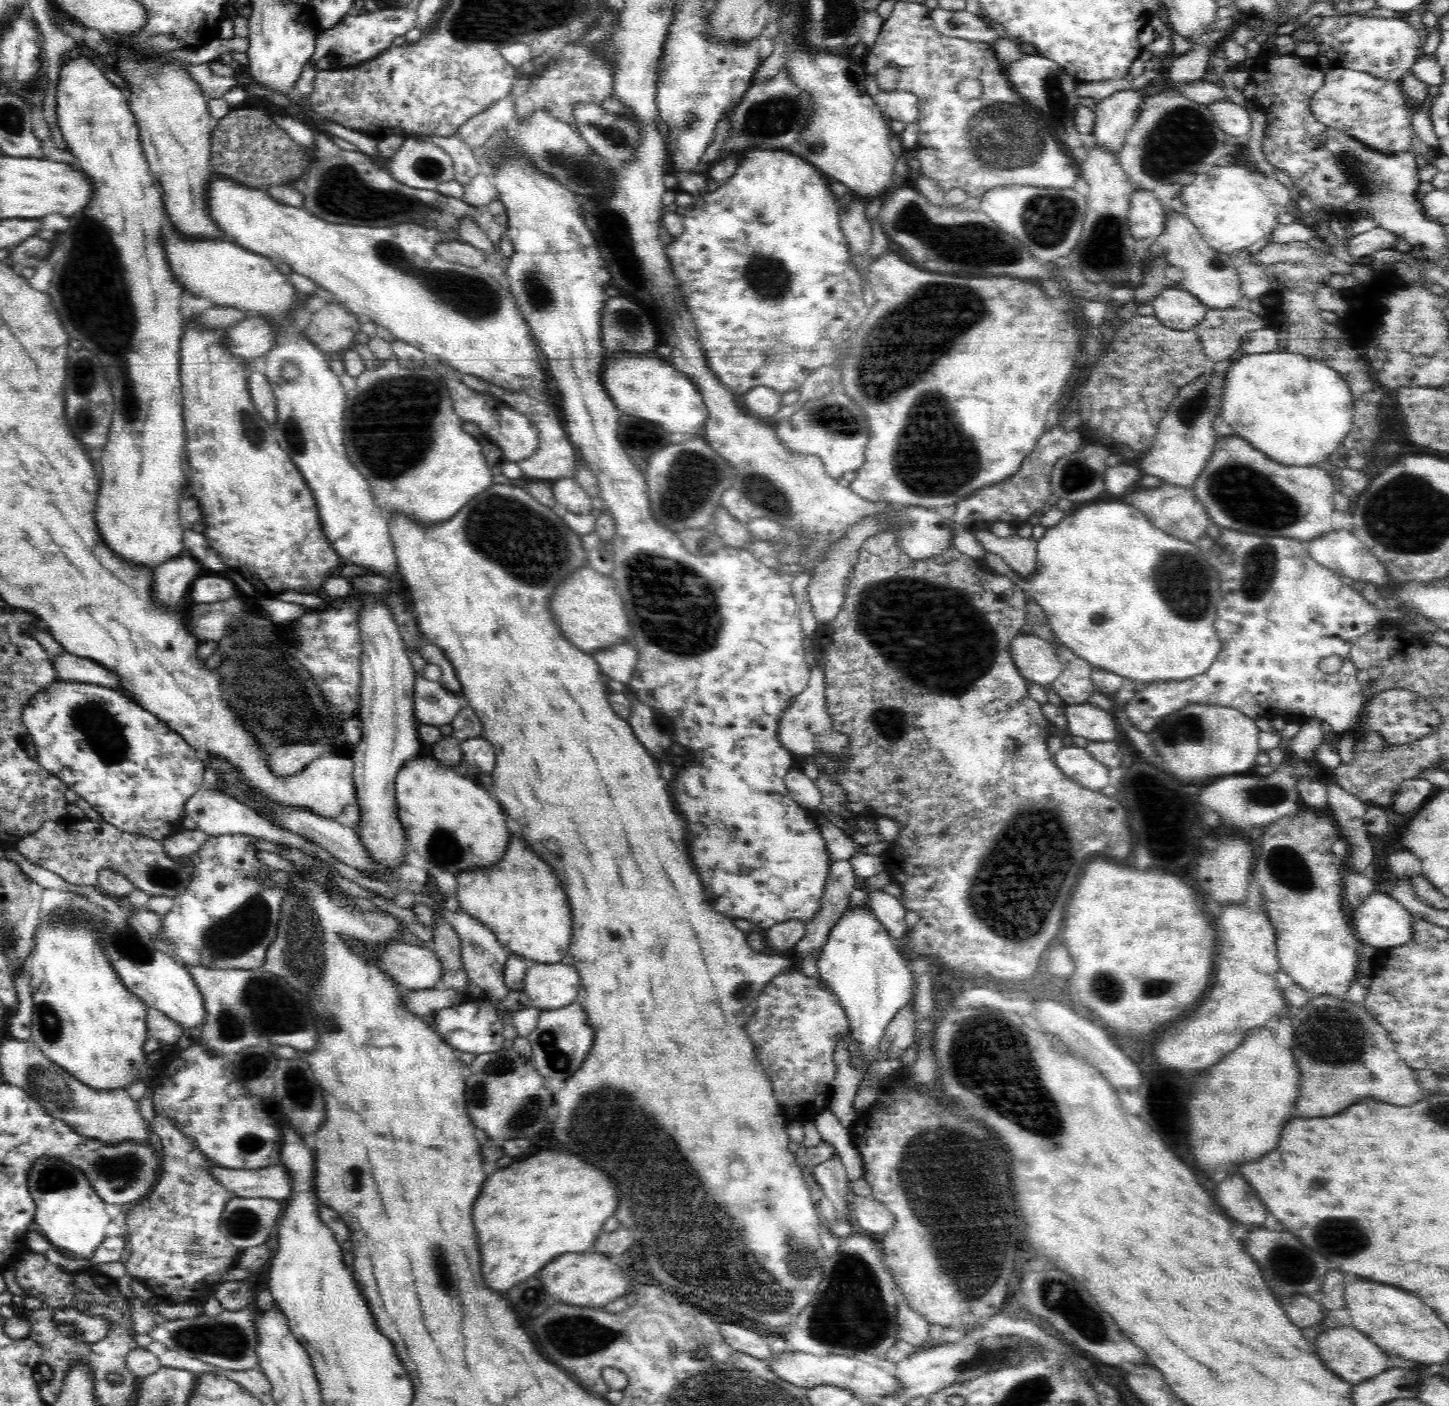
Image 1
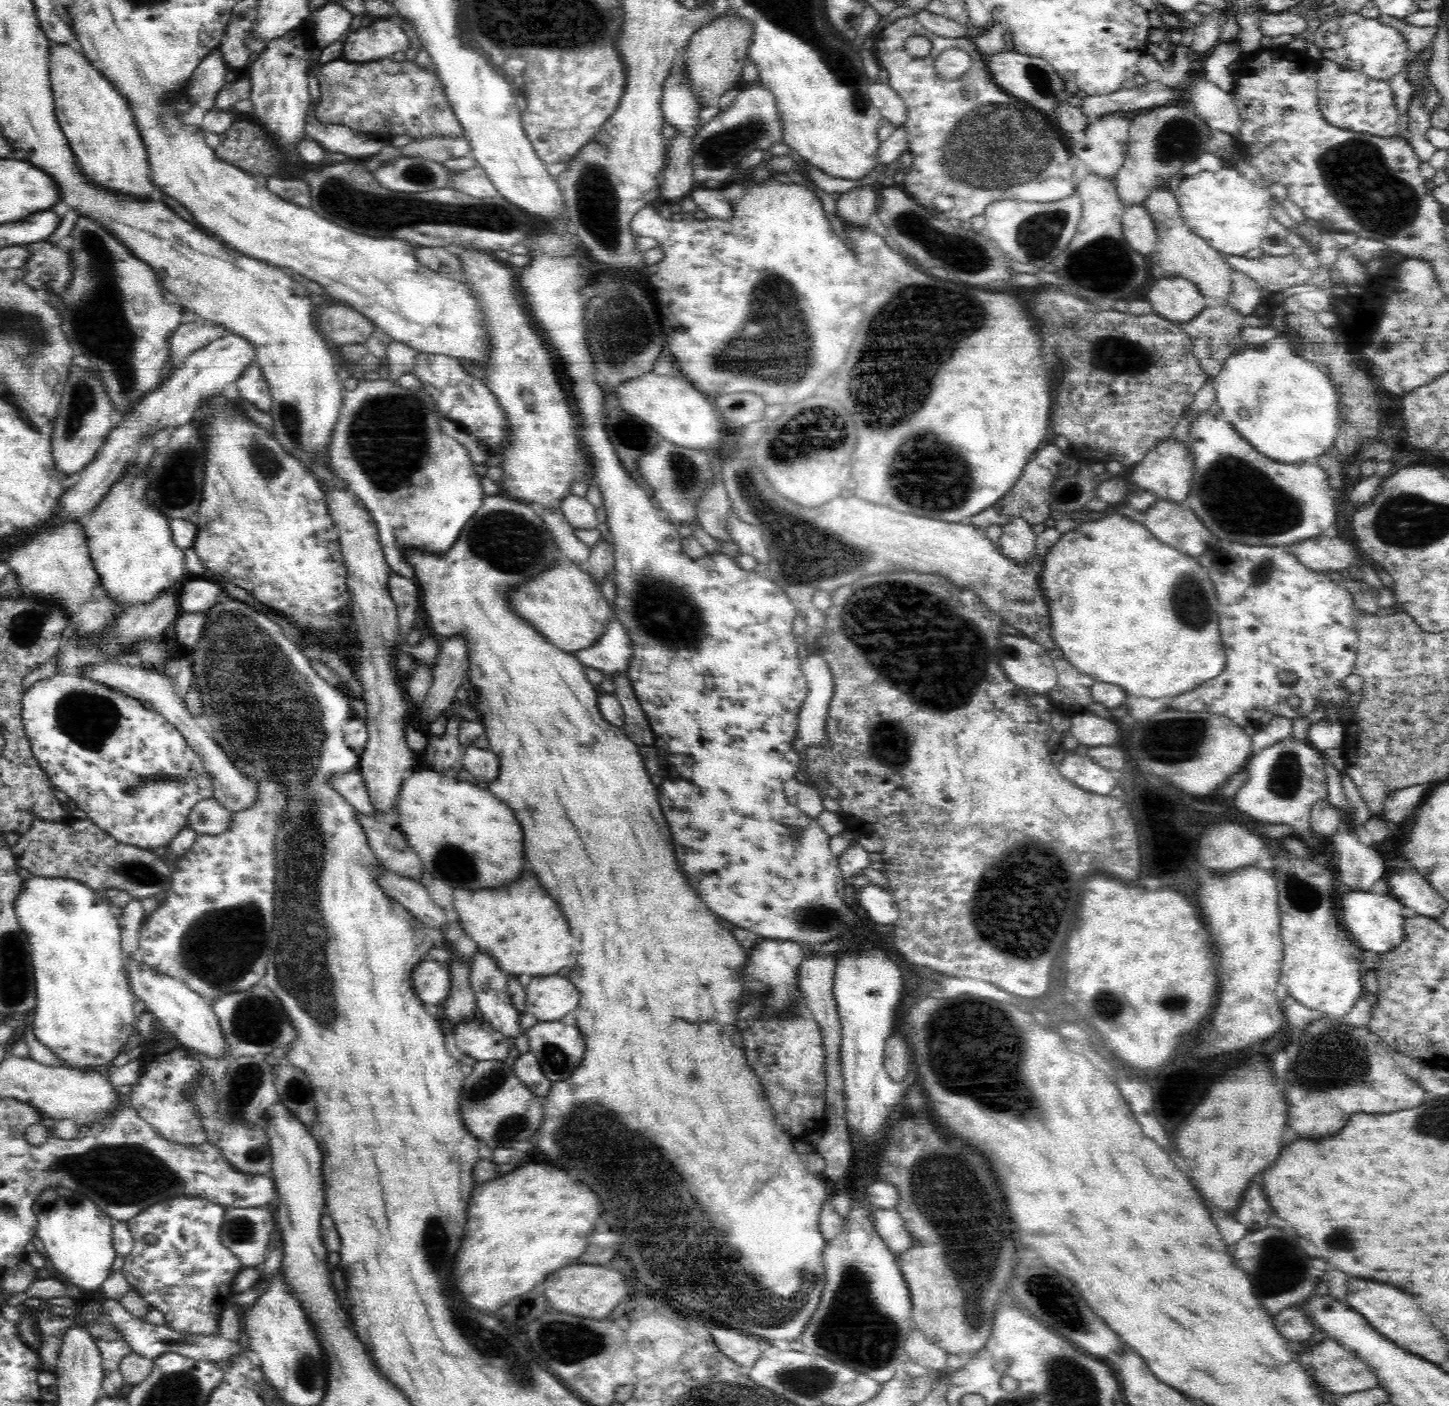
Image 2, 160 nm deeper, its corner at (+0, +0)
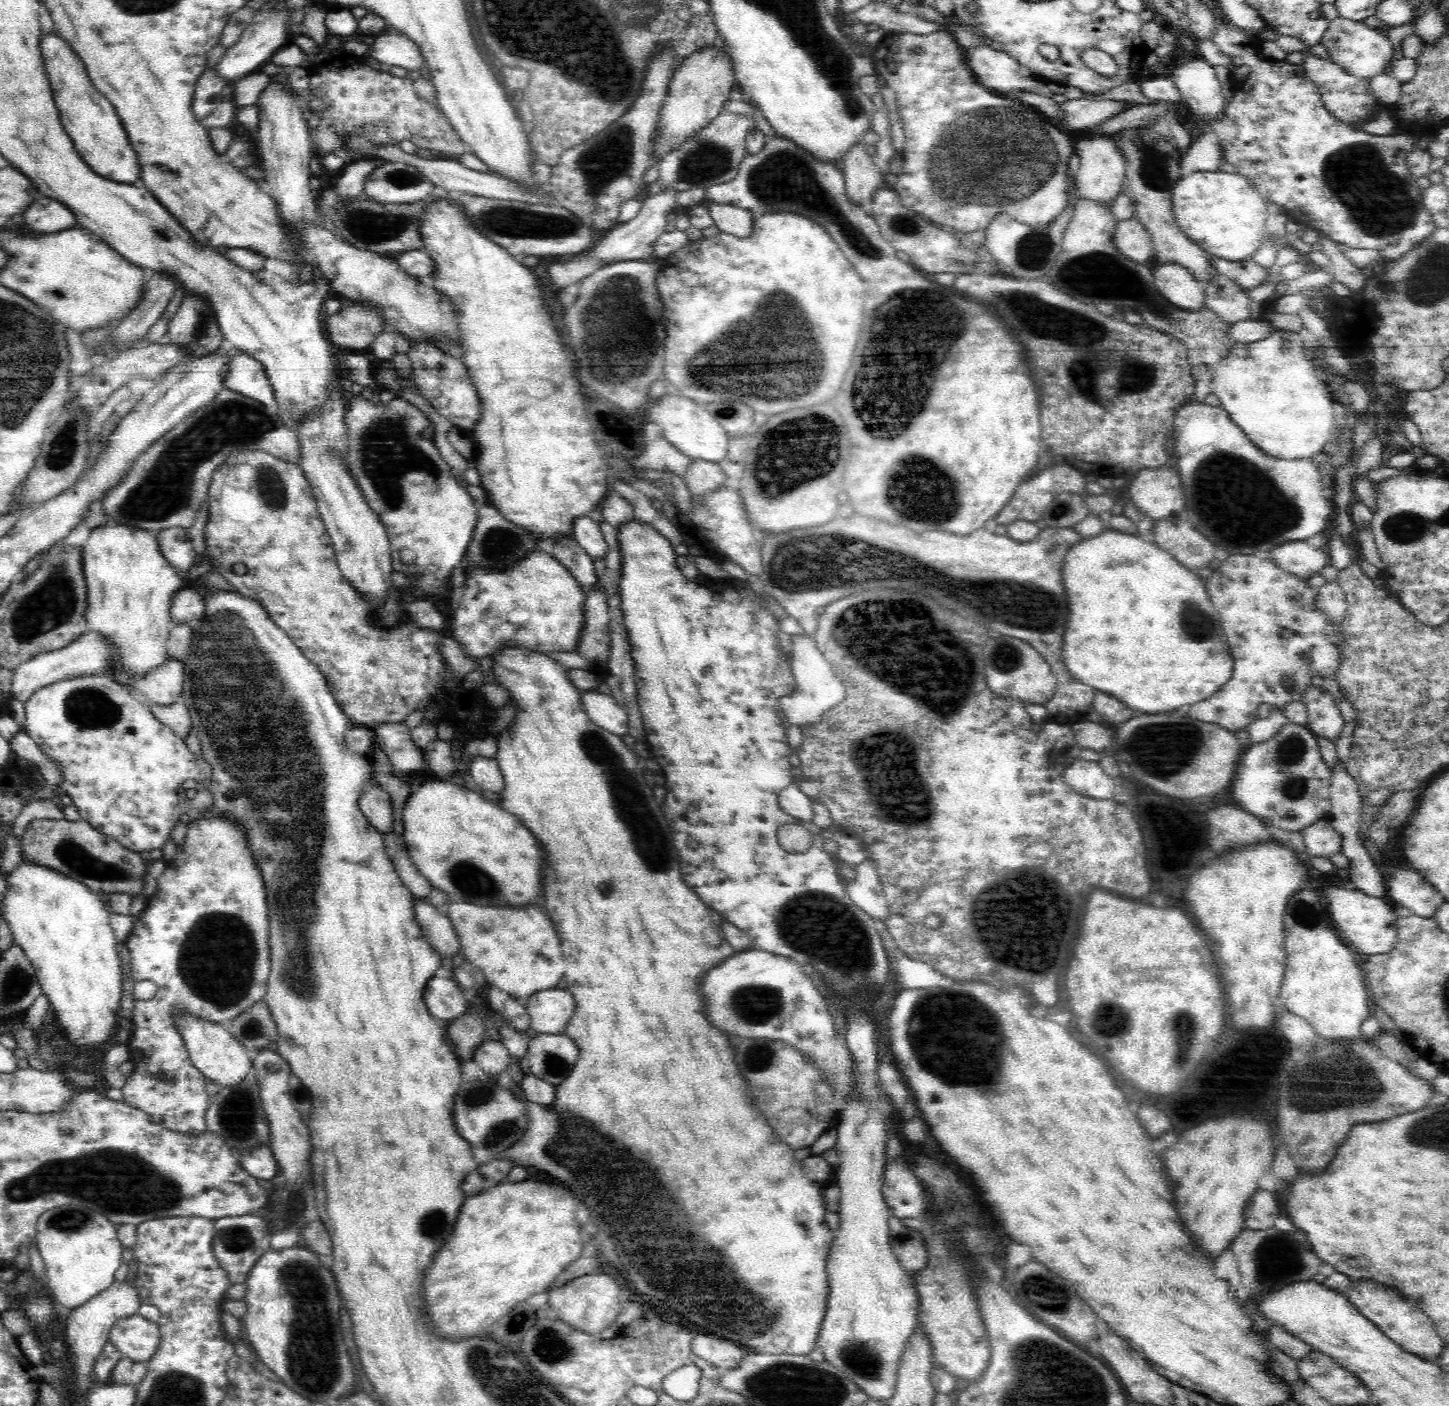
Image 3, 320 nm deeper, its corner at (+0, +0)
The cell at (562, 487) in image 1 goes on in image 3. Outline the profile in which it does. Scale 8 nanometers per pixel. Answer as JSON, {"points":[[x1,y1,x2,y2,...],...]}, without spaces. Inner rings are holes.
{"points":[[580,516,572,524,575,541,583,547,592,560,602,560,608,552,609,544,605,541,598,523,588,516]]}

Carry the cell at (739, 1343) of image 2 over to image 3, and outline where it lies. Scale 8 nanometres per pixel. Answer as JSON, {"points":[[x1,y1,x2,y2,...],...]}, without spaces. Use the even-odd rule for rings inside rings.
{"points":[[712,1334,696,1336,694,1342,691,1342,691,1351,714,1367,722,1366,724,1369,735,1367,744,1356,744,1352,736,1344,726,1340,716,1340]]}

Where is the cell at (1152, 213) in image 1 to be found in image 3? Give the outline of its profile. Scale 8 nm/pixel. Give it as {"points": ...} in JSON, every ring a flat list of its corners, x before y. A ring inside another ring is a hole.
{"points":[[1135,217,1118,222,1113,243,1124,256,1138,264,1146,264,1148,258,1155,254,1149,232]]}

